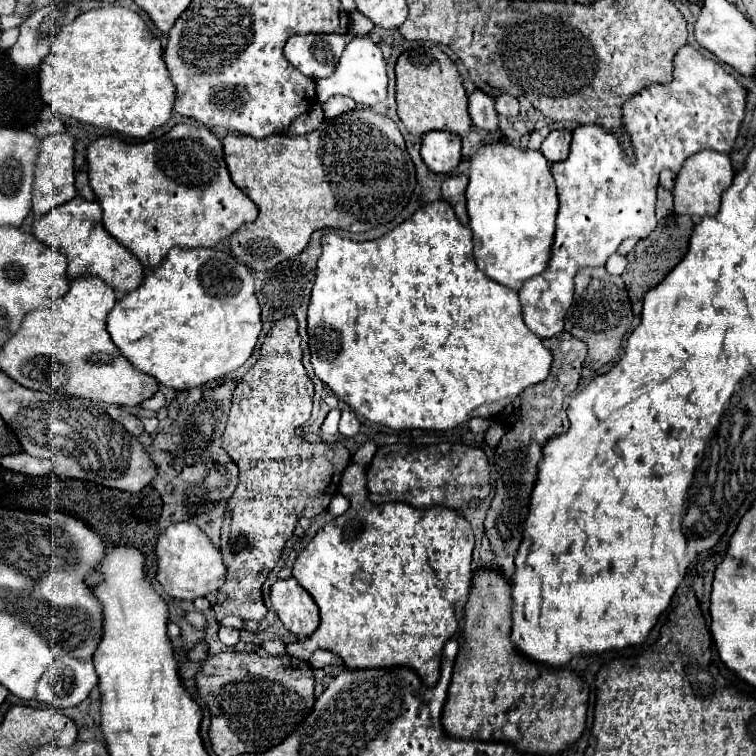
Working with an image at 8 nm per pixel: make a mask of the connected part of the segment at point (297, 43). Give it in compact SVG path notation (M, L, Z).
M299 34L291 36L285 44L285 58L311 80L329 78L335 72L335 62L339 62L345 46L353 40L353 34Z

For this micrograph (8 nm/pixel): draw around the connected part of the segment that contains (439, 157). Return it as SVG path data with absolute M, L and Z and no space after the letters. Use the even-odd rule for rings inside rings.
M431 130L423 134L421 156L431 172L447 174L461 162L461 138L453 132Z

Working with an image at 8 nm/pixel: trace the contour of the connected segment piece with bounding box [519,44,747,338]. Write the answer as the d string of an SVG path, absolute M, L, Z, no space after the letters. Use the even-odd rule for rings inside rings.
M685 44L673 58L673 82L667 86L649 86L637 94L633 94L621 106L621 122L627 128L631 138L631 146L635 152L635 162L627 162L623 154L621 140L607 132L597 124L583 124L573 130L571 152L563 162L551 164L551 174L557 184L559 194L559 212L557 212L557 232L553 242L553 254L549 266L539 278L531 278L523 284L519 292L519 302L523 306L523 318L531 332L539 338L551 338L563 332L563 318L573 300L573 278L579 268L585 266L603 266L611 254L615 254L617 246L625 238L647 238L655 226L655 196L659 186L659 174L663 168L679 168L683 162L701 152L715 150L721 154L729 154L735 138L739 134L739 126L745 118L745 96L747 90L729 74L725 68L707 58L691 44Z

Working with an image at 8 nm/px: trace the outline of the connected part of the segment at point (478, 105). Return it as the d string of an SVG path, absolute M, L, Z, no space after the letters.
M481 90L469 94L469 114L471 114L471 120L473 120L475 128L487 130L491 134L499 134L501 140L505 140L503 132L499 130L499 120L497 120L497 112L495 112L495 100L491 96L483 94Z

